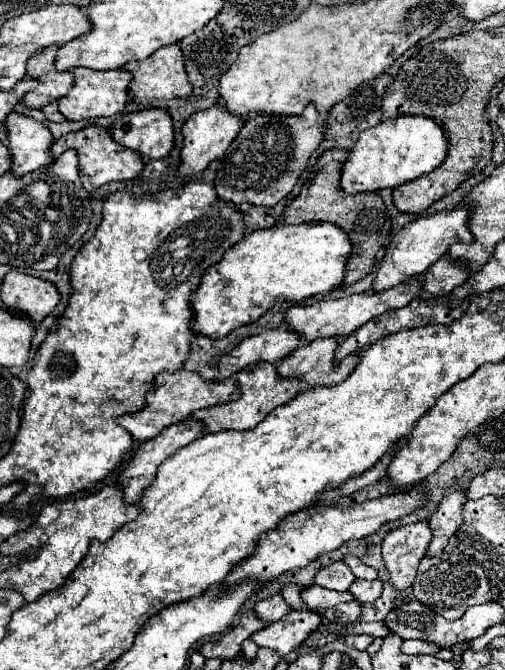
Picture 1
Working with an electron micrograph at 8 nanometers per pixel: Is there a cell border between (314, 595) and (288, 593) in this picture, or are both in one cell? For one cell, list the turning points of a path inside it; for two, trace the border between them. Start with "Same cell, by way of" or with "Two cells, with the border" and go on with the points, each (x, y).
Two cells, with the border (303, 588), (300, 595), (302, 601), (305, 603), (306, 609)

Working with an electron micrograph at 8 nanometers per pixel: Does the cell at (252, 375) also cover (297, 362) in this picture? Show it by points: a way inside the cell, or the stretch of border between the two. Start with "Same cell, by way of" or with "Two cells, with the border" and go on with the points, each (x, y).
Two cells, with the border (276, 364), (276, 369), (280, 377), (286, 378), (287, 380), (289, 378), (298, 378), (303, 383), (303, 389)

